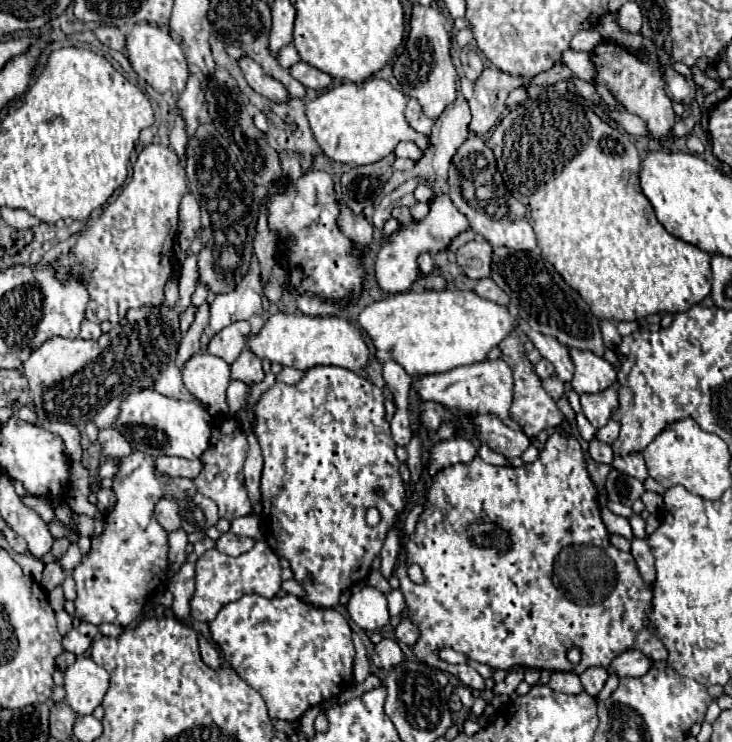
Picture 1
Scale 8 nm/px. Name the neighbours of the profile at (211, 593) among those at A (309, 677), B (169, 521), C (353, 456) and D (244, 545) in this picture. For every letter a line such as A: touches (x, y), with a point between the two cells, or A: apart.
A: touches (239, 598)
B: apart
C: touches (270, 548)
D: touches (235, 556)

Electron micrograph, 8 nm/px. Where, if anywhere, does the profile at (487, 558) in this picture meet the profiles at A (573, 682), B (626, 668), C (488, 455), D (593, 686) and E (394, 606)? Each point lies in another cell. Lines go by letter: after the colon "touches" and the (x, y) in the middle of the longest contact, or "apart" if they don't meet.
A: touches (566, 671)
B: touches (631, 650)
C: touches (492, 464)
D: touches (592, 666)
E: touches (404, 600)

